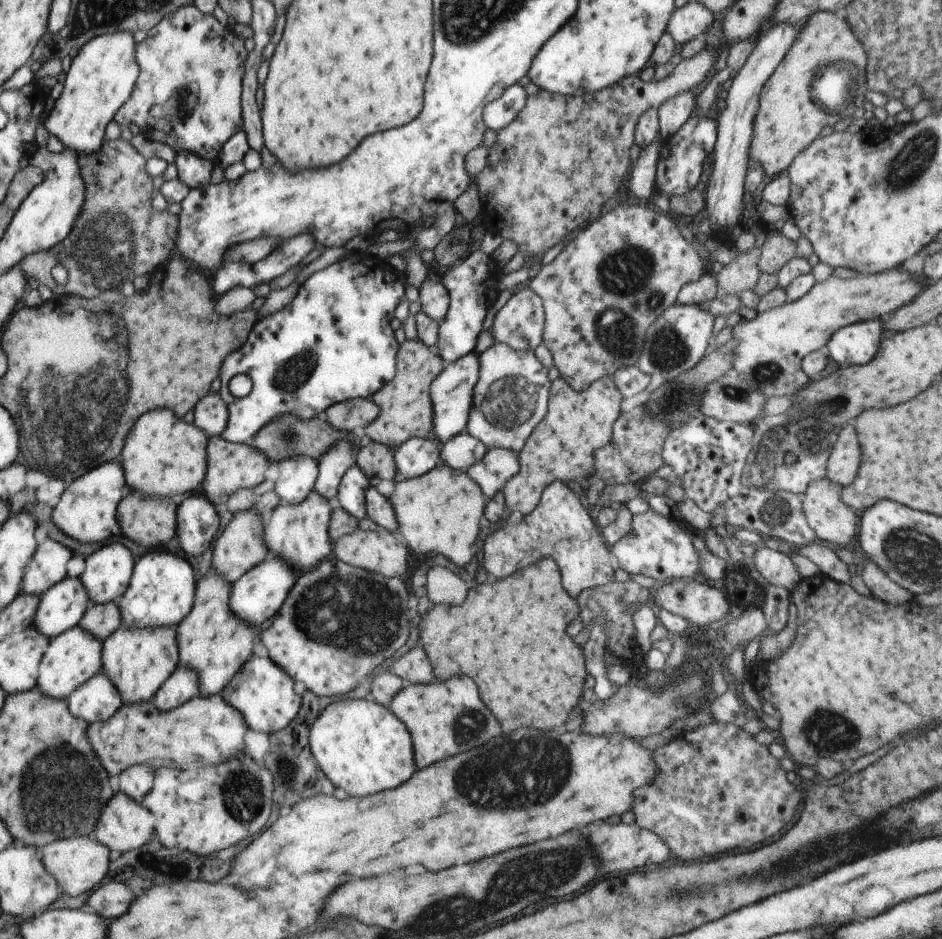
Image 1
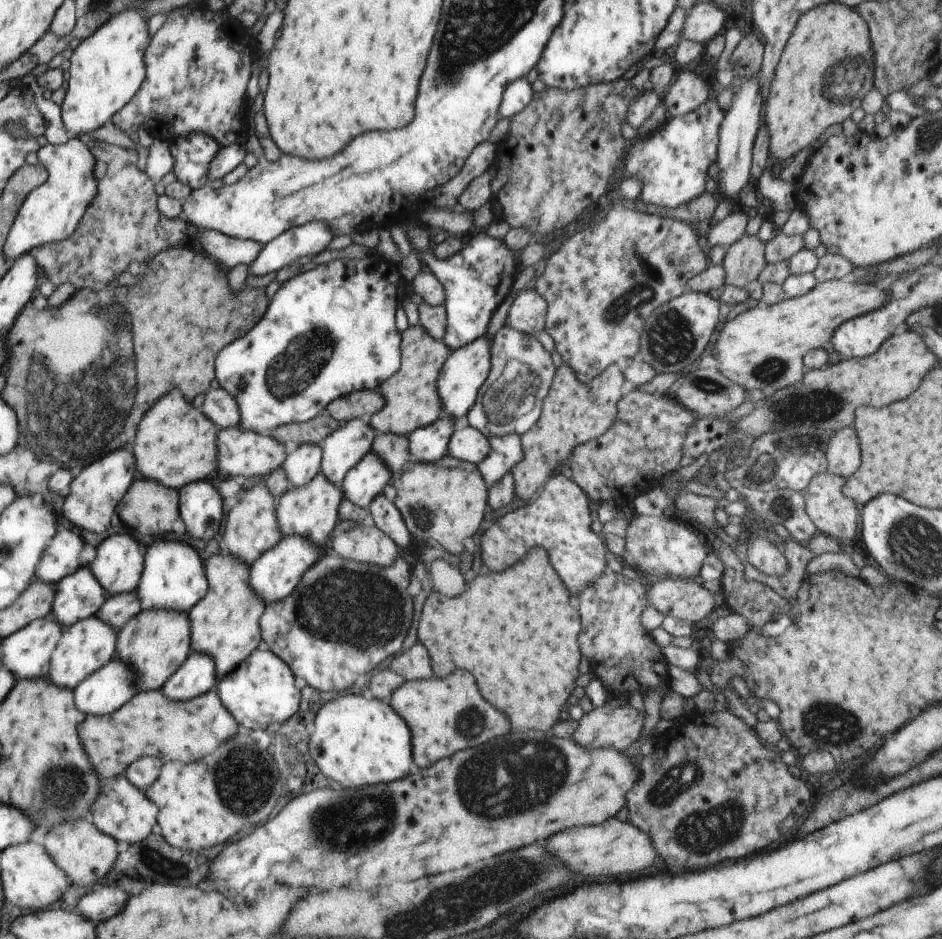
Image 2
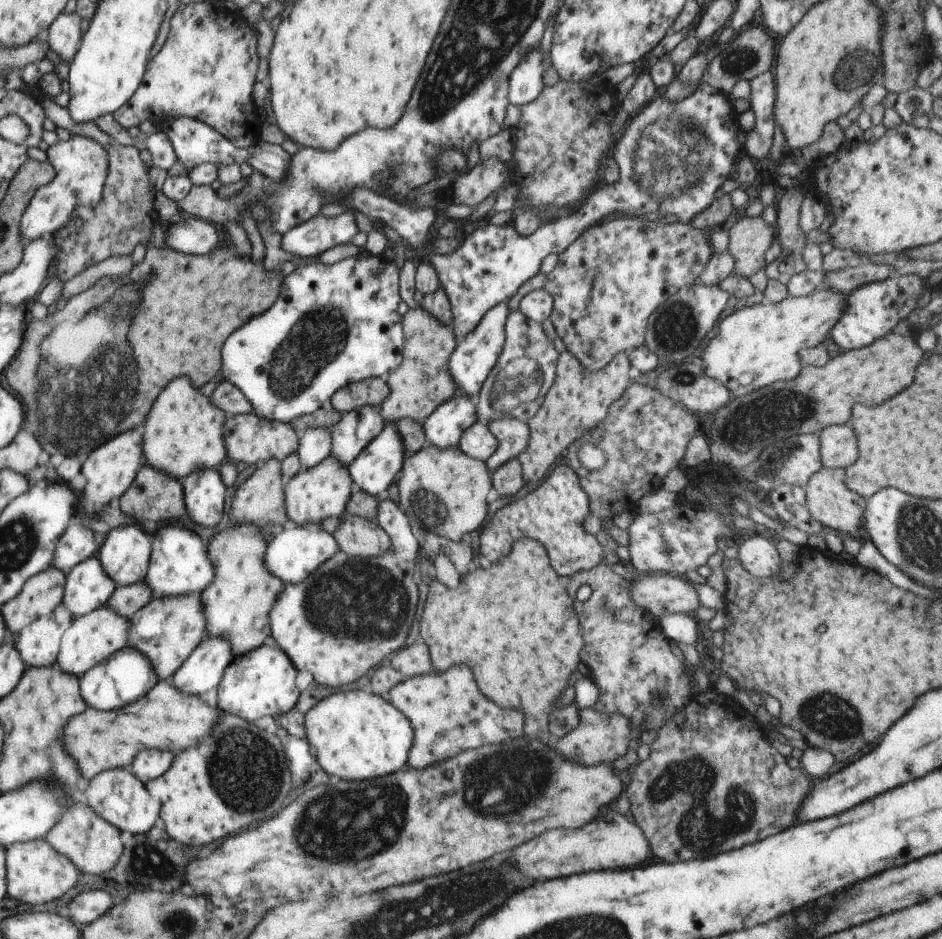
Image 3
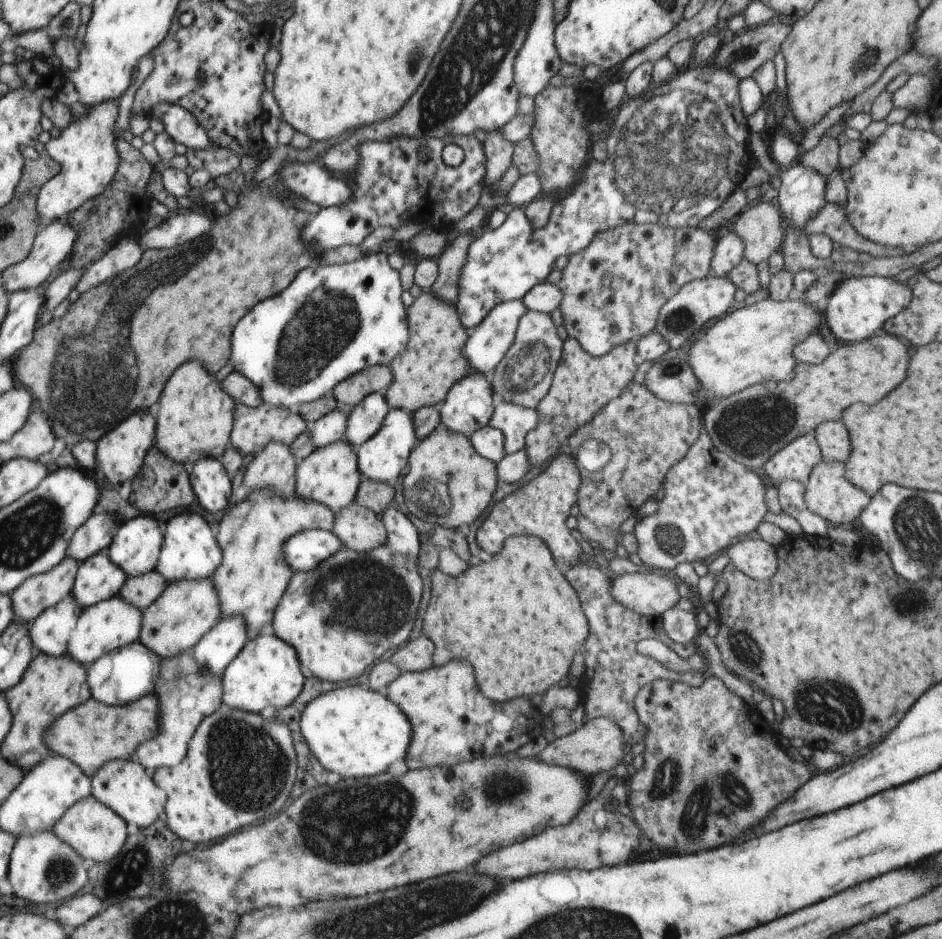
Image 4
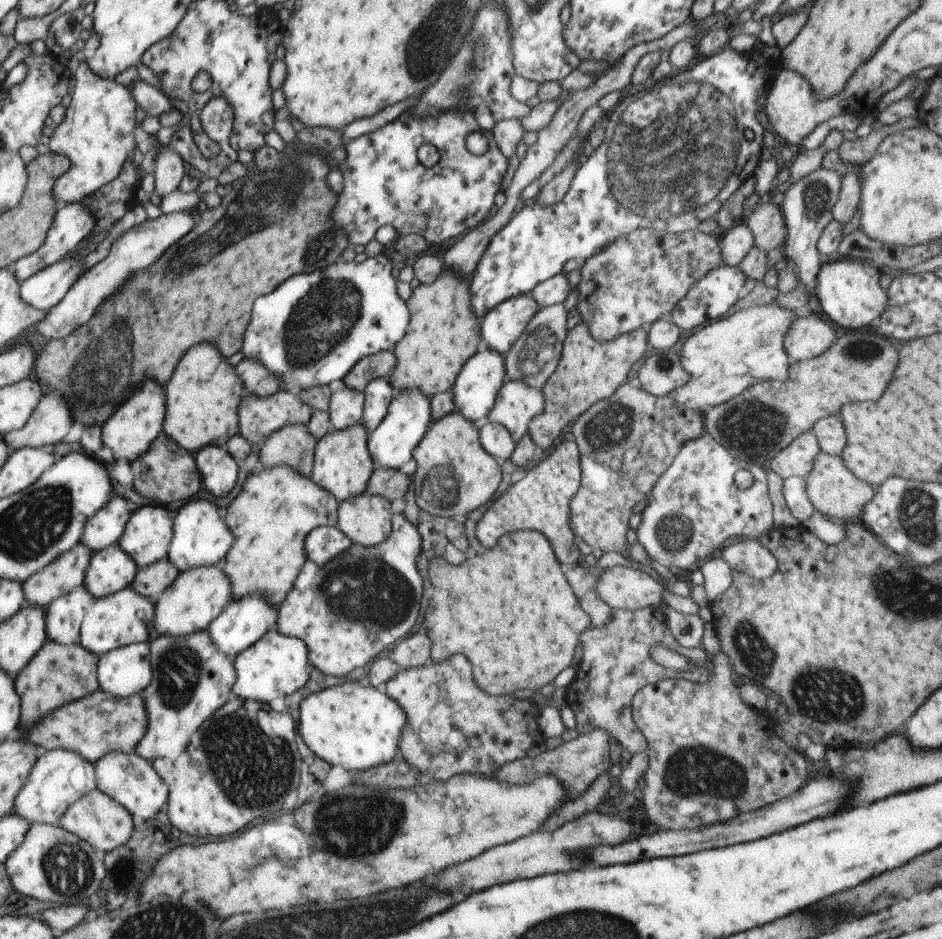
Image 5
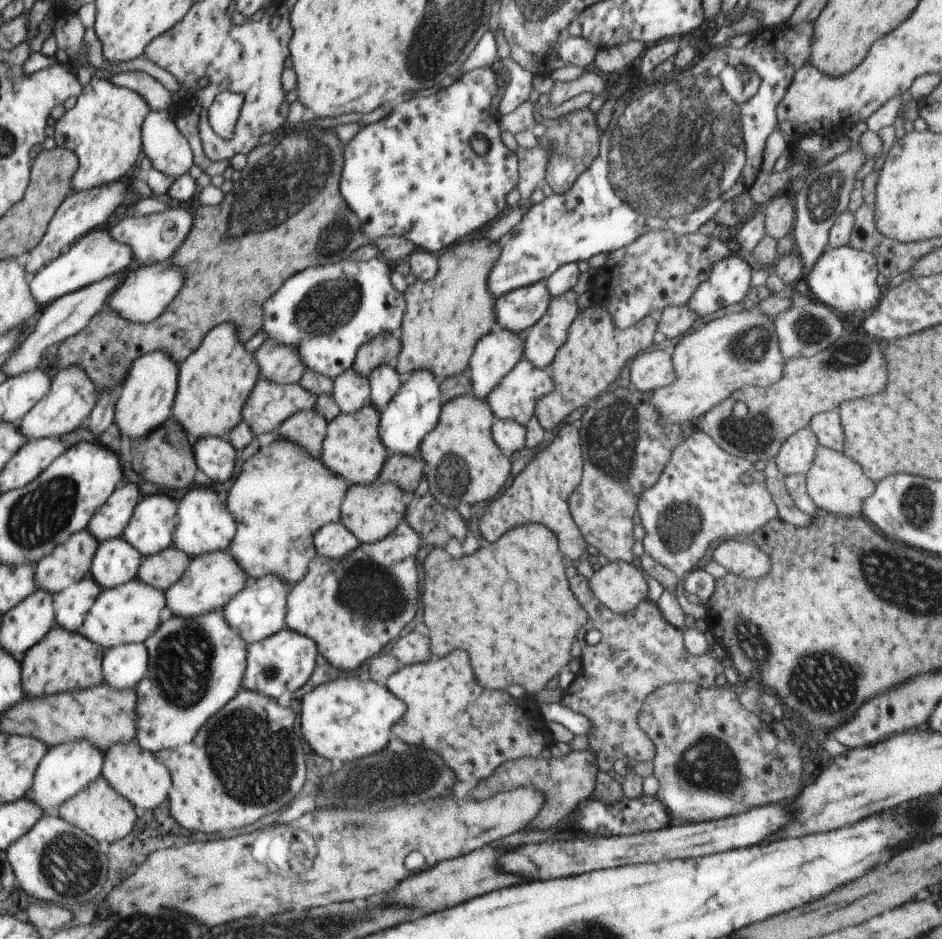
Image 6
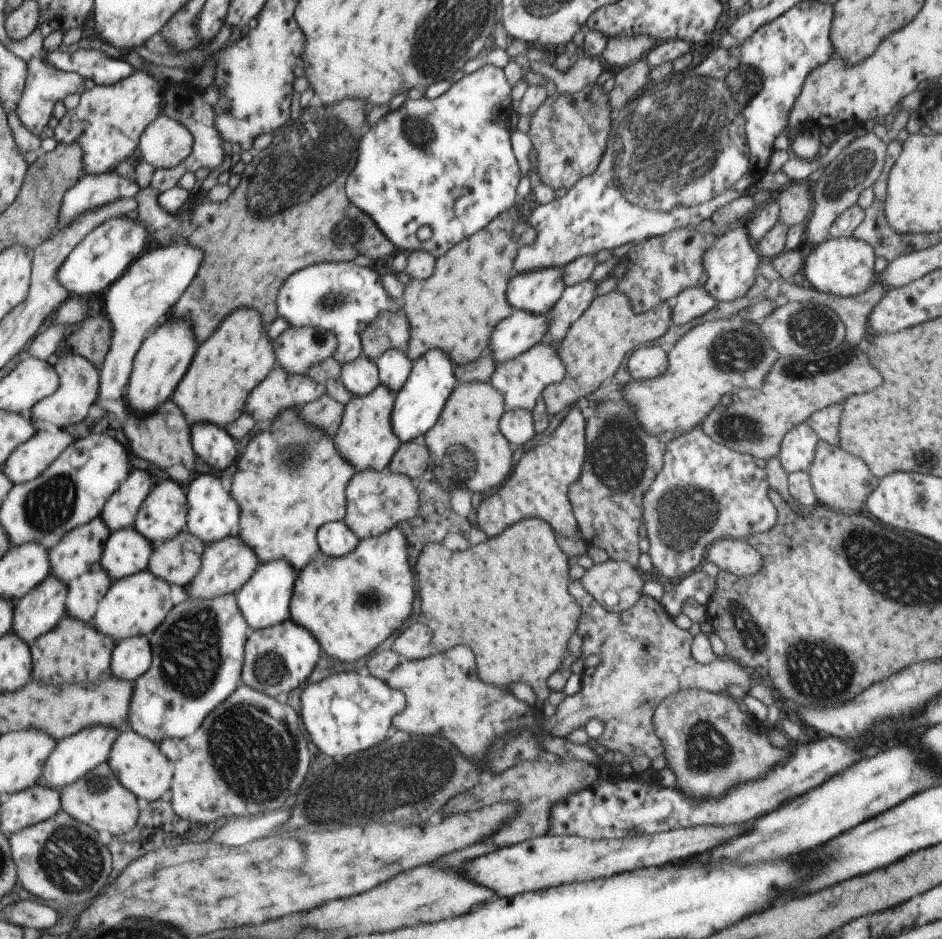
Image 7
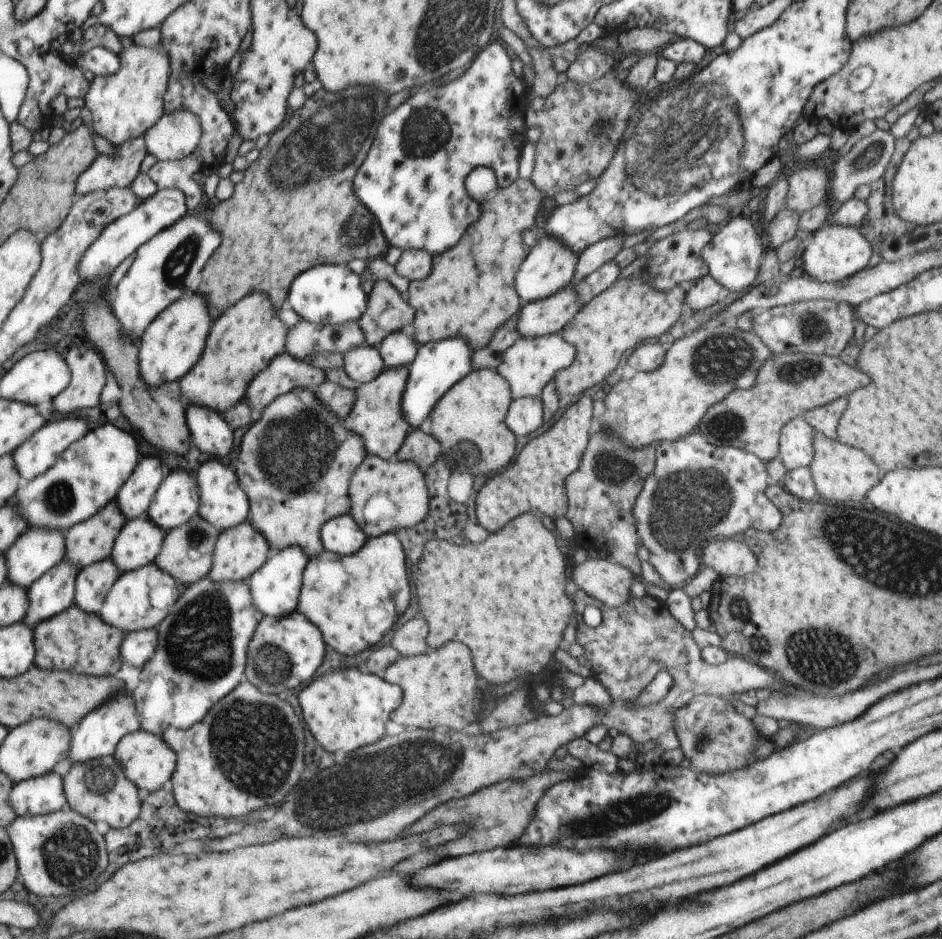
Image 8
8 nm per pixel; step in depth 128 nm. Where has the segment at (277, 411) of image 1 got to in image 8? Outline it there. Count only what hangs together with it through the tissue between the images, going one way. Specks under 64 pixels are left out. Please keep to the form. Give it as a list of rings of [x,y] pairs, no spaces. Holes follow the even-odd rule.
[[[324,264],[306,270],[292,281],[286,300],[286,306],[292,308],[304,321],[313,323],[344,324],[358,321],[367,307],[368,294],[362,289],[359,274],[354,273],[348,265]]]

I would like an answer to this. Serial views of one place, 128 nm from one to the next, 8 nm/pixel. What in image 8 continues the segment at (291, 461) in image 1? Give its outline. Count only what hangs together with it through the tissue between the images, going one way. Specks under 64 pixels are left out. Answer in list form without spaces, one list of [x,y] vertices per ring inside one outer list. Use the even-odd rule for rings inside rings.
[[[374,345],[357,346],[343,354],[343,367],[355,384],[372,382],[384,369],[378,347]]]

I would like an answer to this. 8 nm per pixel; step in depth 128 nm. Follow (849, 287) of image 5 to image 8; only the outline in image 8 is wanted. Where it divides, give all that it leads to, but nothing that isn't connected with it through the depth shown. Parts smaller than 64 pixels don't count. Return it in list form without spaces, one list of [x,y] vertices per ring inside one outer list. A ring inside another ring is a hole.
[[[828,220],[813,232],[810,244],[803,252],[803,269],[813,278],[822,282],[840,283],[849,276],[868,267],[873,248],[859,227],[836,225]]]

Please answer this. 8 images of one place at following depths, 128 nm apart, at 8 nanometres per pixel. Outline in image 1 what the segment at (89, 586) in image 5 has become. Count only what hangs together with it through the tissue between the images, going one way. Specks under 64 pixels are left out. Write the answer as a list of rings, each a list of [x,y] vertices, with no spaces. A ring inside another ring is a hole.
[[[66,577],[40,596],[38,615],[32,626],[48,638],[78,626],[91,606],[91,597],[79,577]]]

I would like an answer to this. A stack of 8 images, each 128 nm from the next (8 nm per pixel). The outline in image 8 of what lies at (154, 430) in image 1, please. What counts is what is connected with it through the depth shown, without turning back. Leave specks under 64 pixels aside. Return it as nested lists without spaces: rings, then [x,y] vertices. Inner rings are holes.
[[[252,292],[252,296],[240,300],[232,312],[224,311],[214,320],[202,358],[179,380],[190,406],[208,407],[222,415],[244,401],[254,377],[262,373],[275,356],[285,351],[289,328],[278,317],[279,312],[268,296]]]

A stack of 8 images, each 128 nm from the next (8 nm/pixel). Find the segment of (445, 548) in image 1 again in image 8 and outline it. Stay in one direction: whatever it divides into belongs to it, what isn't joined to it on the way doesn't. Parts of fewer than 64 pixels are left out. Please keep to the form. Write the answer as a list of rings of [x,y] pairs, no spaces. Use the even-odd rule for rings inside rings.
[[[493,368],[470,371],[435,402],[430,411],[431,434],[441,444],[442,457],[452,470],[467,470],[473,476],[492,476],[512,462],[517,436],[505,421],[512,402],[508,381]]]

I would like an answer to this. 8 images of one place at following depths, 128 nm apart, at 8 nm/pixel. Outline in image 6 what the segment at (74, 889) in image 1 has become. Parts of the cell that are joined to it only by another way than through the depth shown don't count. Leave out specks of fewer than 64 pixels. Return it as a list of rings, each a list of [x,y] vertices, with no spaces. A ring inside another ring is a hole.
[[[101,775],[84,791],[74,798],[68,800],[60,807],[58,816],[66,820],[68,824],[75,825],[88,836],[98,841],[106,841],[112,844],[116,840],[122,840],[132,832],[136,825],[136,812],[126,797],[120,796],[118,792]]]

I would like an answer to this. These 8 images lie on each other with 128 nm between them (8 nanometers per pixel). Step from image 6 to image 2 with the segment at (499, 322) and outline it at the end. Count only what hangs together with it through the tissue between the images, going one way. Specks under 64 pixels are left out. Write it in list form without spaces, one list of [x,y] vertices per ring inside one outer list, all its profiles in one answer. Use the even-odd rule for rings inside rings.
[[[487,332],[471,343],[451,352],[441,368],[437,389],[443,404],[443,410],[456,420],[466,416],[474,406],[479,388],[484,384],[491,369],[491,343]]]

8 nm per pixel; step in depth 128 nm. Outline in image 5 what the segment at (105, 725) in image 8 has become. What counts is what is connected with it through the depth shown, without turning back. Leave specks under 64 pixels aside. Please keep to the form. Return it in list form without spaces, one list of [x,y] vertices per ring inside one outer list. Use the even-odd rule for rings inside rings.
[[[53,749],[41,752],[26,786],[16,796],[15,809],[11,814],[24,818],[28,824],[59,825],[72,804],[90,795],[97,787],[97,770],[86,757],[72,750]]]

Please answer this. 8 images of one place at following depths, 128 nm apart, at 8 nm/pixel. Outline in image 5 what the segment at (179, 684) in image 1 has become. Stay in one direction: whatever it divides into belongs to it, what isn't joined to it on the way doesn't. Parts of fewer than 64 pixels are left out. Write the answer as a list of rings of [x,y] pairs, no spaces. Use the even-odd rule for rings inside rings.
[[[248,596],[247,599],[234,600],[208,628],[212,642],[222,654],[234,658],[271,630],[272,624],[277,622],[276,610],[278,611],[278,607],[268,604],[262,596]]]

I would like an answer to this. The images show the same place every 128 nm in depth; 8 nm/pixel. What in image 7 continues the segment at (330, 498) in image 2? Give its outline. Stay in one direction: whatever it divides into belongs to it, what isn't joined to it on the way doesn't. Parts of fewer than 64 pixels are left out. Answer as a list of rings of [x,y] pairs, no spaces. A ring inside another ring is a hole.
[[[380,384],[372,390],[372,393],[360,398],[352,397],[346,404],[340,427],[333,436],[333,441],[336,452],[348,464],[352,464],[355,473],[364,472],[364,470],[376,470],[376,472],[384,470],[390,465],[390,460],[400,448],[401,442],[394,436],[390,426],[390,416],[396,396],[397,392],[392,392],[390,388]]]

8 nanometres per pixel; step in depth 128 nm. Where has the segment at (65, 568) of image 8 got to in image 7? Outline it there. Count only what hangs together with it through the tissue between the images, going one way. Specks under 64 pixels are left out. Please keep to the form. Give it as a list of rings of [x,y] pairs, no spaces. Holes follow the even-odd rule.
[[[50,574],[39,587],[14,604],[12,632],[30,647],[66,615],[66,594],[67,585]]]

